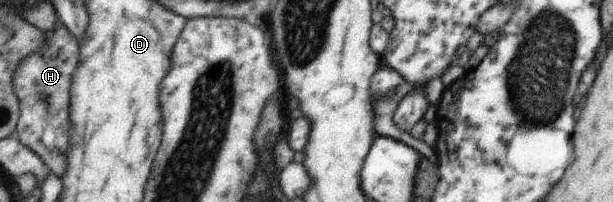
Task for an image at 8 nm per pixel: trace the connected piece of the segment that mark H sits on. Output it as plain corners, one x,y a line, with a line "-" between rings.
60,27
50,33
52,45
28,55
16,71
16,91
22,101
22,118
17,132
18,138
29,146
54,171
64,177
68,171
68,149
72,139
72,87
74,73
82,61
82,49
68,27

